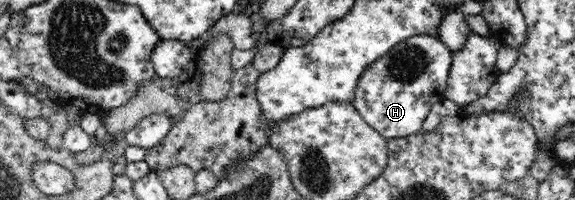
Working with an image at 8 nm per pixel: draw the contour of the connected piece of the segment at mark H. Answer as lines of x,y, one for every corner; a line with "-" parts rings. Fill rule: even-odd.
424,34
407,38
364,67
351,103
363,120
384,139
422,132
421,126
431,106
445,99
452,60
453,52
438,37

